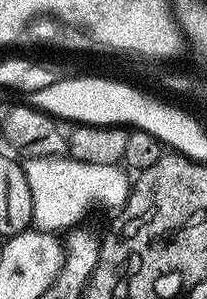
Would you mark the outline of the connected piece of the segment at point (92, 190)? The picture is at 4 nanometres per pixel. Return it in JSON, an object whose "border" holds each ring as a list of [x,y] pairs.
{"border":[[[66,154],[30,158],[23,164],[23,173],[33,198],[31,222],[34,231],[52,234],[66,233],[78,225],[82,221],[79,219],[93,204],[105,204],[112,210],[122,208],[133,183],[126,167],[119,164],[93,166],[93,162],[77,162]]]}

